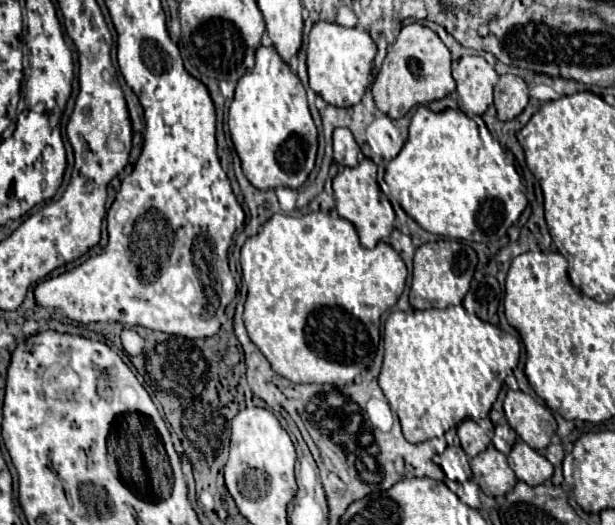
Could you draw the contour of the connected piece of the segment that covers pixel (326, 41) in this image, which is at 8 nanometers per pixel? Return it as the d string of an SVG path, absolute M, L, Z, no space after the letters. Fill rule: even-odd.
M326 21L316 23L308 37L310 89L334 107L358 105L368 87L368 75L372 71L374 55L376 55L376 45L364 29L358 27L348 29L338 23L326 23Z

